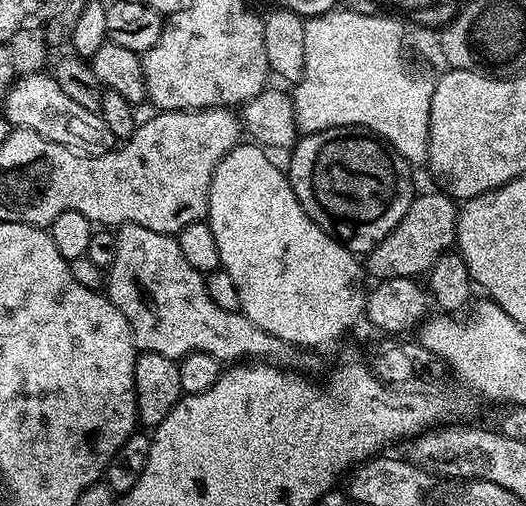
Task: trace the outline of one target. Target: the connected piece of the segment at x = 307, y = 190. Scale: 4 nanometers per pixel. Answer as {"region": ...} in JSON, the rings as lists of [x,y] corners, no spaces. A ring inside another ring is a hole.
{"region":[[[331,127],[301,134],[290,154],[286,174],[294,189],[294,197],[298,197],[302,209],[306,209],[308,216],[325,233],[333,235],[353,255],[367,256],[396,228],[398,221],[406,217],[406,209],[410,209],[414,198],[413,168],[379,135],[358,127]]]}

